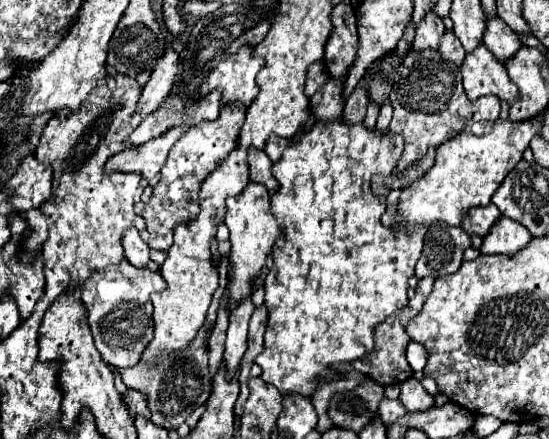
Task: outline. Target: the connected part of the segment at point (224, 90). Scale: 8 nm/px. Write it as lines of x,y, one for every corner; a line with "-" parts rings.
244,46
236,58
228,58
216,66
216,70
204,80
198,96
206,96
212,90
220,90
222,106
232,102
242,102
250,106
258,94
256,74
264,66
262,58
252,58
252,48

